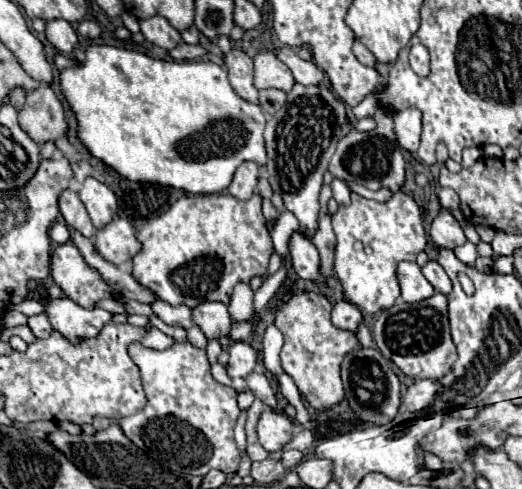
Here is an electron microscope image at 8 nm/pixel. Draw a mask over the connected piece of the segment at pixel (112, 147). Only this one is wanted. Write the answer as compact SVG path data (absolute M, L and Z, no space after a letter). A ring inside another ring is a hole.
M91 45L84 54L84 60L76 66L60 70L60 92L74 112L80 142L94 158L114 168L122 178L172 186L190 194L218 194L228 188L242 162L254 160L260 166L266 164L262 138L264 112L234 92L226 70L218 64L166 62L114 46Z

